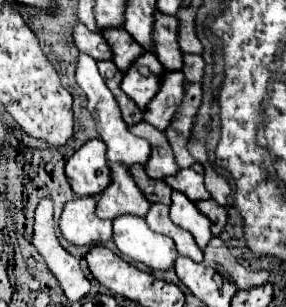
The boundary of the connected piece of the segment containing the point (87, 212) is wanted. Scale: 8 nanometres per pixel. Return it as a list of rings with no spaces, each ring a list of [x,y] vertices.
[[[78,196],[64,206],[60,216],[60,232],[70,244],[96,246],[112,238],[112,222],[98,218],[94,210],[94,196]]]

